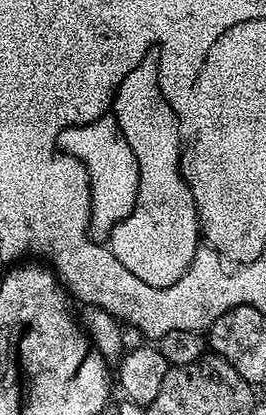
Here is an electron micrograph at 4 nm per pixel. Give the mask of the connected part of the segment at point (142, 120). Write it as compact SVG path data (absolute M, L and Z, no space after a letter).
M139 63L132 71L128 71L128 75L120 83L120 87L114 92L114 103L112 106L113 117L117 119L117 123L128 143L134 157L136 157L138 171L139 171L139 185L136 193L136 203L130 216L120 220L118 224L114 226L108 236L108 248L110 252L119 259L120 263L124 267L127 267L128 271L135 277L140 279L142 283L147 283L148 286L156 289L167 289L187 273L188 267L191 265L192 259L200 248L200 226L198 223L198 213L193 210L193 201L191 199L190 188L186 185L186 181L183 180L181 175L181 120L178 121L178 117L171 105L168 103L164 94L162 94L163 82L160 80L159 75L148 75L148 67L145 63Z

